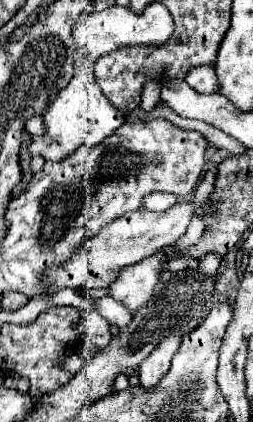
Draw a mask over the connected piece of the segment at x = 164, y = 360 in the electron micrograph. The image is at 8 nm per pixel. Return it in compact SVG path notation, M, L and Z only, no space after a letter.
M169 336L157 344L157 348L139 364L141 388L153 390L161 382L163 374L167 374L167 370L171 366L173 354L177 352L179 346L181 346L181 336Z

